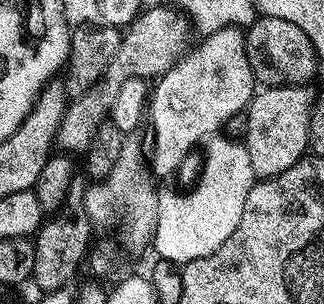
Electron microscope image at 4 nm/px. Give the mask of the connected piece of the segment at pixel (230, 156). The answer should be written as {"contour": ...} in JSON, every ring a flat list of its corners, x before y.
{"contour":[[233,142,228,146,230,148,206,150,201,181,190,192,182,196,159,196,161,213,151,244,157,247,156,255,160,259,170,260,178,266,187,265,195,258,203,258,219,250,219,246,231,238,235,226,239,226,239,218,243,218,243,202,247,202,247,194,253,188,255,177,251,154,244,143]]}

